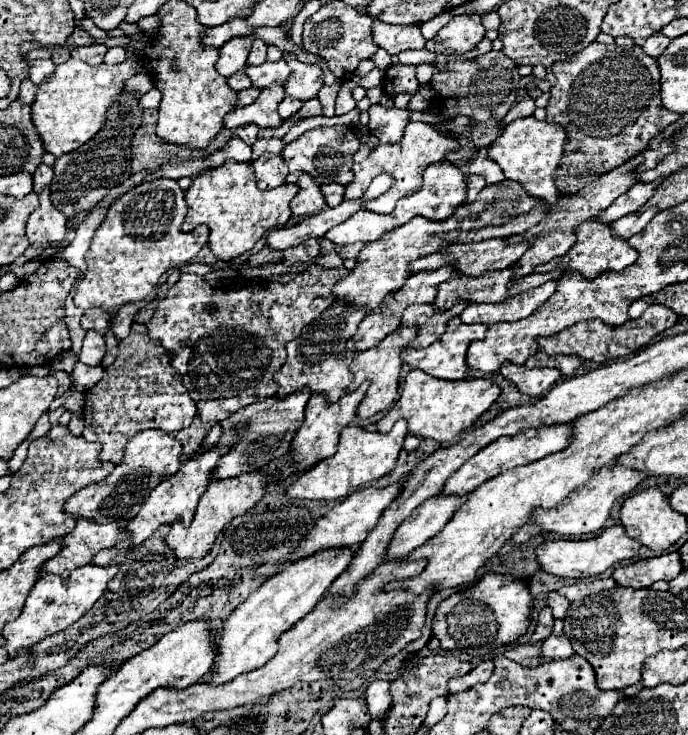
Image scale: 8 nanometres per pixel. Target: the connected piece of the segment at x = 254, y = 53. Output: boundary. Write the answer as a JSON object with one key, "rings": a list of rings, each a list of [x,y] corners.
{"rings":[[[254,40],[252,44],[252,50],[250,50],[250,56],[248,56],[248,66],[256,66],[256,64],[262,64],[266,60],[266,44],[262,40]]]}

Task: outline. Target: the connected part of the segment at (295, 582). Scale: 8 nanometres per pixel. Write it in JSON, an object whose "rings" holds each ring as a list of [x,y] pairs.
{"rings":[[[328,548],[306,556],[302,560],[286,564],[286,568],[264,582],[256,592],[252,592],[244,604],[240,604],[224,622],[216,642],[218,656],[210,670],[212,682],[230,682],[238,674],[250,672],[266,664],[278,650],[278,638],[300,618],[304,618],[326,594],[330,584],[348,568],[354,558],[354,548]]]}

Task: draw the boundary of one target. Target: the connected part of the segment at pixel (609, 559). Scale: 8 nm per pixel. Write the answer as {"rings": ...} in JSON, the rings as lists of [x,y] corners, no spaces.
{"rings":[[[610,526],[600,536],[590,538],[590,540],[548,540],[548,542],[542,542],[536,550],[536,556],[538,556],[540,566],[548,574],[564,576],[564,578],[590,578],[590,576],[604,574],[620,560],[628,560],[628,558],[638,556],[638,550],[640,550],[640,542],[632,540],[626,534],[624,526]]]}

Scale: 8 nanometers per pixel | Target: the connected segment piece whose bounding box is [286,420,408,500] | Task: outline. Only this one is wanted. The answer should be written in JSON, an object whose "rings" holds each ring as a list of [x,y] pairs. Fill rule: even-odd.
{"rings":[[[398,420],[388,434],[368,432],[358,426],[348,426],[340,434],[338,452],[332,458],[320,460],[316,466],[304,470],[298,480],[288,486],[286,494],[292,498],[308,498],[308,500],[338,500],[354,492],[356,488],[388,474],[396,466],[398,452],[402,450],[402,442],[406,438],[406,422]]]}

